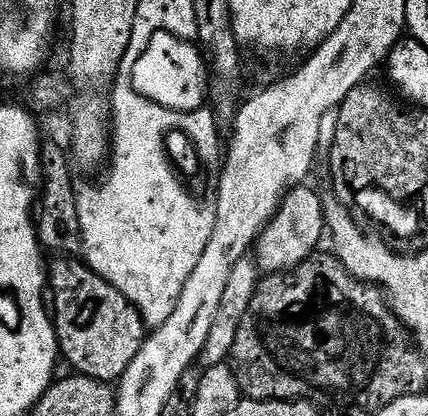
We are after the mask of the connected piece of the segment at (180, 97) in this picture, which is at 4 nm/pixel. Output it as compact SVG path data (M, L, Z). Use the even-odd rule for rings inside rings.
M153 30L152 36L148 39L148 44L143 44L141 56L133 63L132 87L155 103L157 107L165 107L173 113L183 113L195 111L196 108L205 106L204 100L204 71L206 75L206 59L201 48L195 42L180 39L171 35L168 31Z

